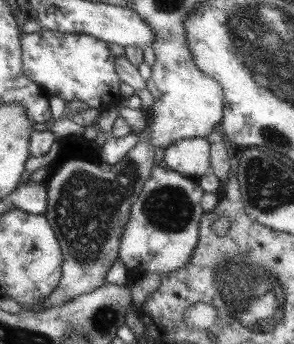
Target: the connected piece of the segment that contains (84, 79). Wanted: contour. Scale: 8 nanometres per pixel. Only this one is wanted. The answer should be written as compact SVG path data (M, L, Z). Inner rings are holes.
M43 29L39 33L29 33L21 37L21 56L24 75L41 86L50 96L61 97L65 101L79 100L89 108L103 110L124 102L119 92L120 78L115 70L116 57L111 55L107 43L83 33L62 33Z

